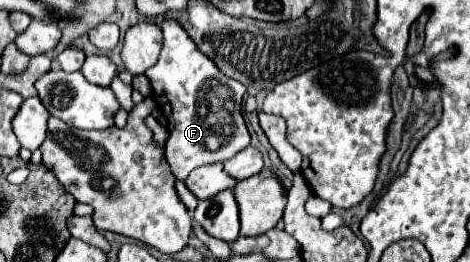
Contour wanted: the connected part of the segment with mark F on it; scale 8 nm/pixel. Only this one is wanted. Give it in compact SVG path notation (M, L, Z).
M165 19L161 29L165 37L161 57L145 75L153 87L153 101L167 119L167 163L177 179L185 179L193 169L207 163L223 163L249 147L249 131L241 117L245 85L223 75L175 19Z

